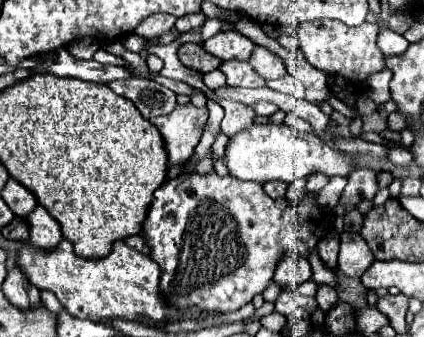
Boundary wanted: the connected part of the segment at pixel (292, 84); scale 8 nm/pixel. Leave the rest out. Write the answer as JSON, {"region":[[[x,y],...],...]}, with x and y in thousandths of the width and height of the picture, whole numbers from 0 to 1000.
{"region":[[[677,220],[677,226],[667,226],[667,231],[653,231],[653,237],[639,237],[639,243],[630,243],[630,255],[644,261],[644,267],[686,279],[686,285],[696,285],[696,291],[715,291],[715,285],[719,285],[719,255],[715,255],[715,243],[705,243],[705,237],[691,231],[686,220]]]}

